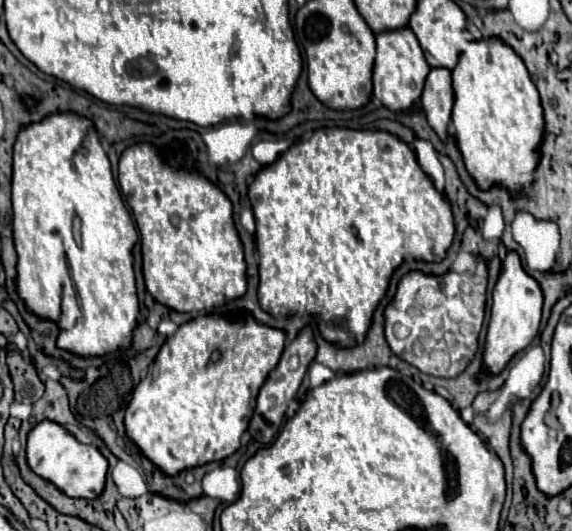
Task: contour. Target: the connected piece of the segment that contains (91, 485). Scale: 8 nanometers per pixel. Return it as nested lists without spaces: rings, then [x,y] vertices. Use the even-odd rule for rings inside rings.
[[[45,419],[29,431],[27,461],[39,477],[55,483],[55,487],[59,487],[69,497],[97,499],[105,489],[109,461],[101,455],[101,451],[95,445],[79,443],[61,423]]]

